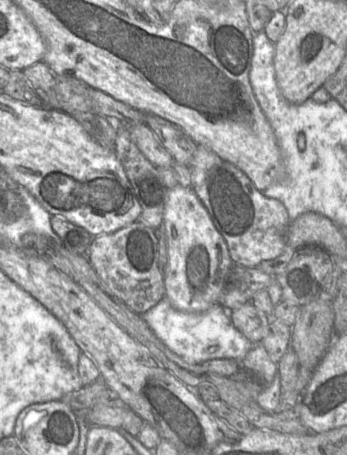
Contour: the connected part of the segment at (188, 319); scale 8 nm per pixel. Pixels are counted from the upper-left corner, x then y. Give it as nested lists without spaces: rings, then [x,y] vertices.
[[[164,297],[141,316],[156,337],[187,363],[201,364],[213,359],[232,359],[241,363],[254,344],[234,327],[231,311],[216,304],[201,313],[183,312],[173,308]]]

